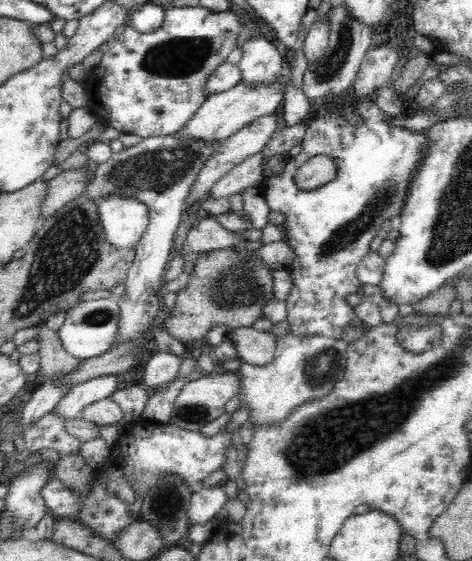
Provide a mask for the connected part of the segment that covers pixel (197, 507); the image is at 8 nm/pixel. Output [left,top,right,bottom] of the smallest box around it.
[188,484,226,525]

